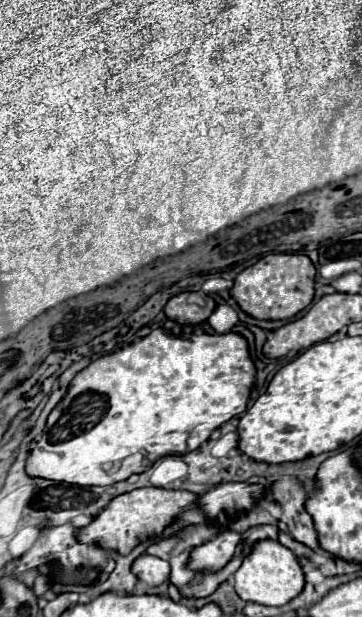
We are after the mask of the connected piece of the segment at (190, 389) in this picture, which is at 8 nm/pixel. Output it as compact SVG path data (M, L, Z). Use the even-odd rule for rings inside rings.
M158 327L144 339L92 361L72 379L68 393L52 409L42 439L30 451L26 473L82 487L114 485L132 473L144 473L160 457L186 455L198 449L214 429L244 413L254 377L256 367L242 335L202 333L182 339Z

